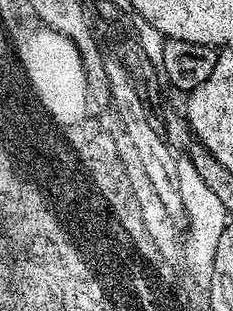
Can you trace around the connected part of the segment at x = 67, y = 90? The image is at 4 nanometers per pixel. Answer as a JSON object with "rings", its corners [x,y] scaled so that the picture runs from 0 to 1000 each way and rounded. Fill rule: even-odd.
{"rings":[[[180,90],[159,119],[107,119],[90,170],[82,158],[82,206],[124,257],[124,277],[159,309],[172,347],[215,363],[223,386],[249,405],[313,402],[365,376],[365,360],[391,341],[391,302],[373,280],[373,241],[356,228],[356,190],[288,125],[288,113],[253,113],[253,100]]]}

